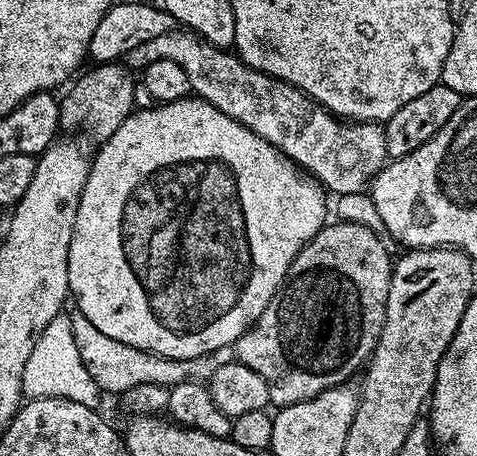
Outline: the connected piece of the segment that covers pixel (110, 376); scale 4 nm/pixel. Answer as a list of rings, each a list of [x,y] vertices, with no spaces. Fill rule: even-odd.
[[[71,311],[69,317],[80,358],[83,359],[88,374],[92,376],[92,381],[106,394],[108,392],[121,394],[132,390],[132,386],[141,384],[159,384],[171,389],[175,384],[189,380],[206,382],[212,374],[216,374],[216,370],[220,370],[220,366],[233,364],[236,360],[231,346],[220,346],[220,350],[212,350],[200,358],[187,360],[164,358],[151,352],[136,350],[136,346],[124,346],[124,342],[116,342],[116,338],[108,338],[108,334],[100,334],[100,330],[96,330],[96,326],[92,326],[92,322],[88,322],[88,318],[84,318],[82,312]]]

